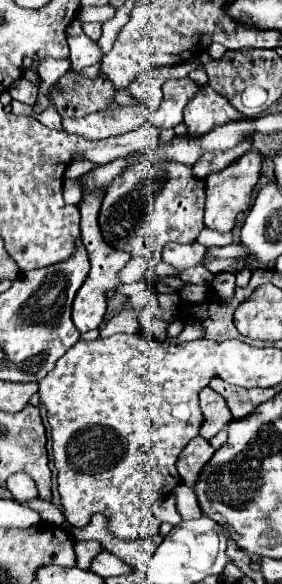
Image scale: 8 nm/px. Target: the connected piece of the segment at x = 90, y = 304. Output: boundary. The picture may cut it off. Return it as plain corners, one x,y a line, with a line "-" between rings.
86,195
86,199
82,199
82,203
78,205
81,215
81,238
84,241
84,245
86,245
88,257
90,257
90,273
88,273
84,285
80,287
80,291
76,293
74,307
72,307
72,319
74,319
74,325
78,327
80,333
100,327
100,323
104,319
104,313
106,313
106,291
114,291
118,285
122,285
122,281
118,281
118,273
130,261
128,253
114,251
112,247
108,247
104,243
100,227
98,227
98,211
100,211
101,203
102,195
90,195
90,197

